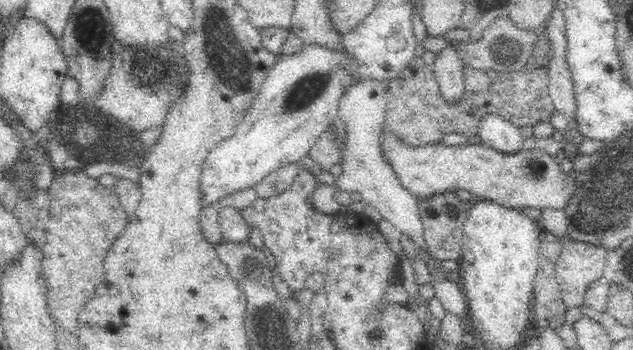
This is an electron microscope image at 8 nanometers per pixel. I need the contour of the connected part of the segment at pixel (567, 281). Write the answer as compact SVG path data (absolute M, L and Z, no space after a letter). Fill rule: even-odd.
M572 238L563 244L555 271L566 308L584 305L588 284L603 275L606 252L601 246Z

